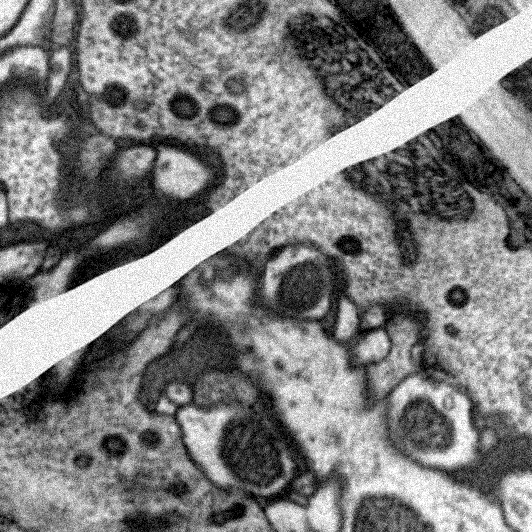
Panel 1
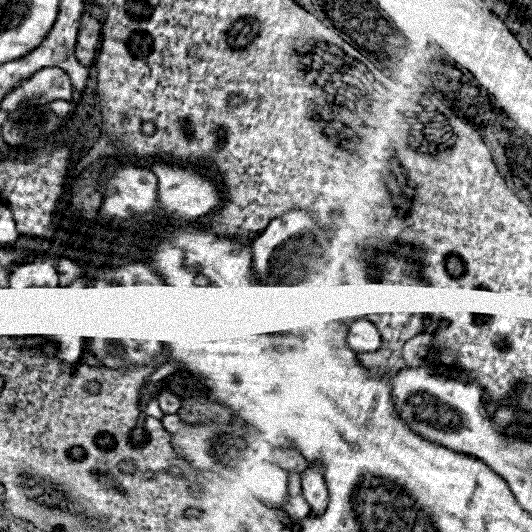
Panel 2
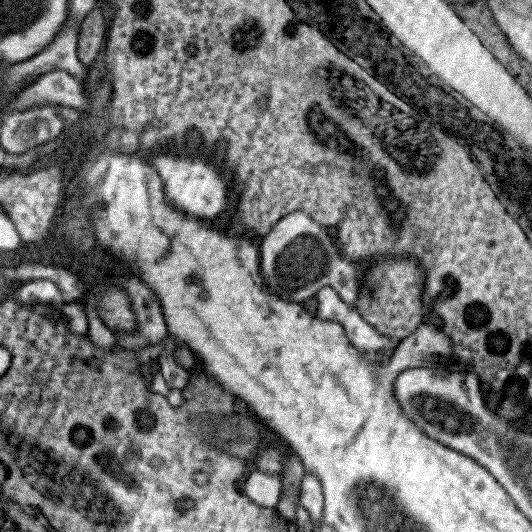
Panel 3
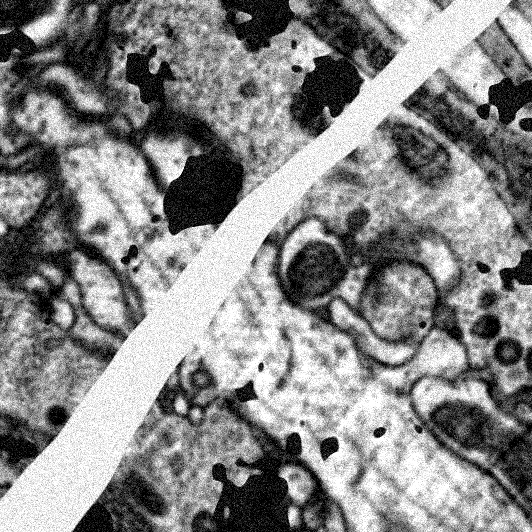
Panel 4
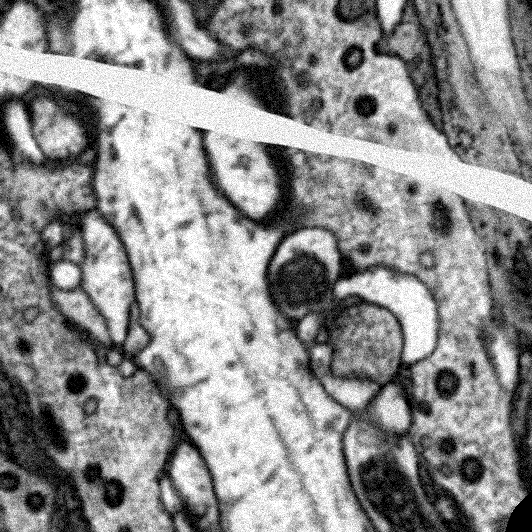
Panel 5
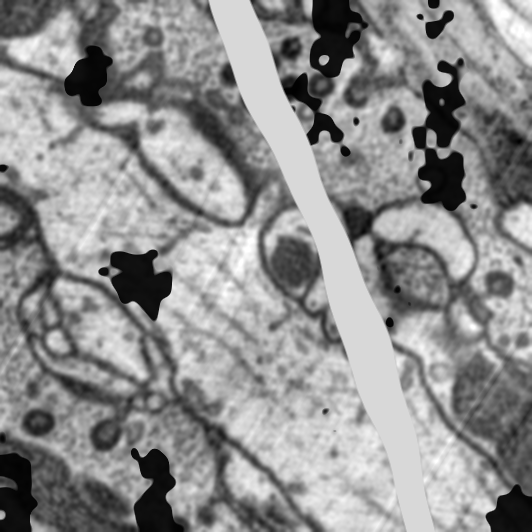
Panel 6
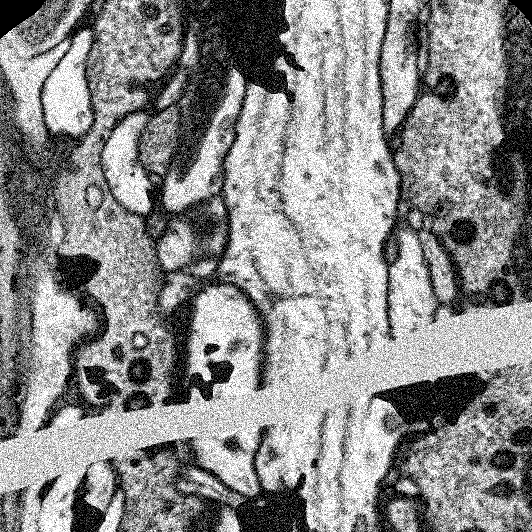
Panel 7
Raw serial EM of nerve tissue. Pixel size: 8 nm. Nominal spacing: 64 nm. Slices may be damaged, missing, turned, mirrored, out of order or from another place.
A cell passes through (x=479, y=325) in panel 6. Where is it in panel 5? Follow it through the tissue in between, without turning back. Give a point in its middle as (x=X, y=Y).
(x=390, y=414)

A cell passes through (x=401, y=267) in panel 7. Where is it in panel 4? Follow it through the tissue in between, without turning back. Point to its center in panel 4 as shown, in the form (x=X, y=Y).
(x=102, y=293)

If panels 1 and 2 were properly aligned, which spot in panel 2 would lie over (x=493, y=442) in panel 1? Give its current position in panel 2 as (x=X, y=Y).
(x=500, y=427)

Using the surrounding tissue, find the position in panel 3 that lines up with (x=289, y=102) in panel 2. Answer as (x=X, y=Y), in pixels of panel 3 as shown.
(x=293, y=110)

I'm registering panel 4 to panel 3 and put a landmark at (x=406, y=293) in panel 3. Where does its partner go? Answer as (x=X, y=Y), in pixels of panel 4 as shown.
(x=417, y=303)

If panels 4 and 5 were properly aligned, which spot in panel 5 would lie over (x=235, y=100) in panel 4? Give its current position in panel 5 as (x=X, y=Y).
(x=314, y=107)

